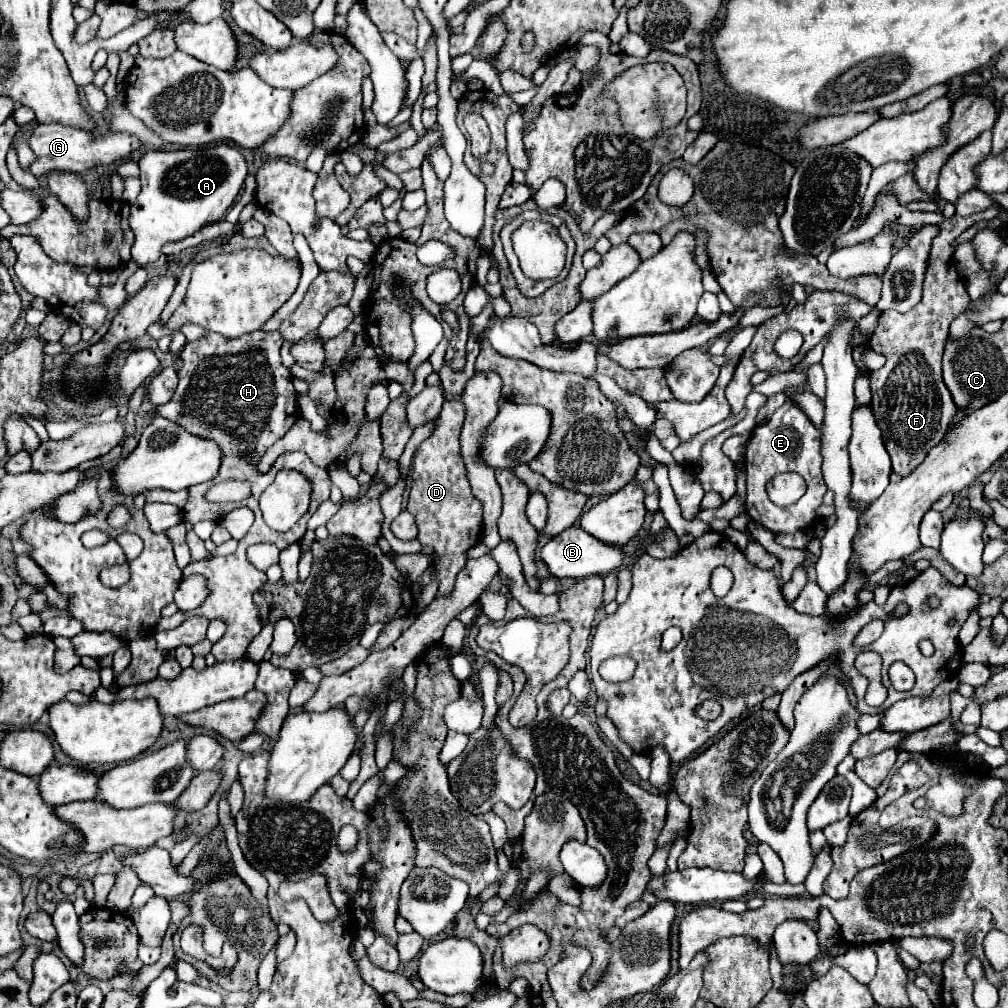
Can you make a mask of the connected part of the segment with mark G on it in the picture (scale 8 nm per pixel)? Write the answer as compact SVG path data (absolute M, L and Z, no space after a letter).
M38 125L34 129L34 135L30 137L30 149L36 155L36 161L30 165L30 173L36 177L46 175L52 169L58 171L72 171L72 173L86 173L100 165L112 165L116 161L128 159L134 151L142 147L142 141L138 135L130 133L96 133L96 131L84 131L70 125Z

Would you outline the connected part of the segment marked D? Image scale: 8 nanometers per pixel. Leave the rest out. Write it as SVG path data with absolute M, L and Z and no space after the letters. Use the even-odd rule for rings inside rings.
M444 401L434 433L418 447L412 461L412 491L408 499L408 511L416 517L418 541L422 545L434 547L434 553L438 555L438 561L434 563L440 579L438 597L452 593L456 575L464 569L466 563L464 551L480 543L482 529L482 505L470 491L466 465L460 453L462 417L462 401Z

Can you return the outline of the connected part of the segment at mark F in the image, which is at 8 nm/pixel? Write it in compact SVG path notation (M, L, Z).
M988 209L970 217L955 214L946 223L941 223L939 234L932 241L924 297L920 305L904 315L896 311L880 313L878 327L870 339L870 347L888 359L882 369L870 373L872 411L884 433L886 451L892 459L892 471L902 477L924 461L926 453L938 445L956 417L956 405L942 381L940 361L948 327L968 307L970 297L966 293L964 279L958 275L952 261L953 243L968 227L994 217L996 211Z

